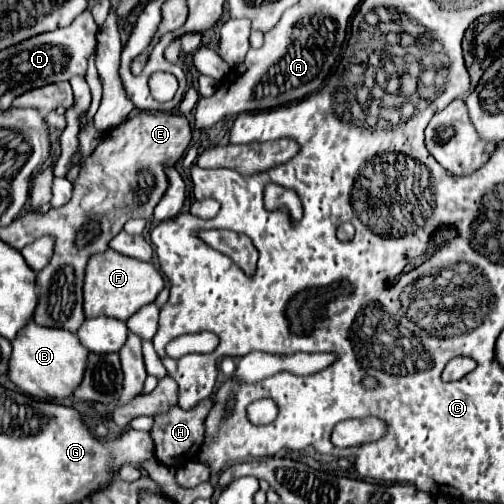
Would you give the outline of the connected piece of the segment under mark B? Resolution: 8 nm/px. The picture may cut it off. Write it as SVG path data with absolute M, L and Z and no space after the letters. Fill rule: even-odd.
M30 322L22 334L12 340L12 358L8 378L26 394L38 400L54 400L60 402L80 386L84 378L84 366L88 362L90 350L80 346L76 334L58 328L46 328Z

